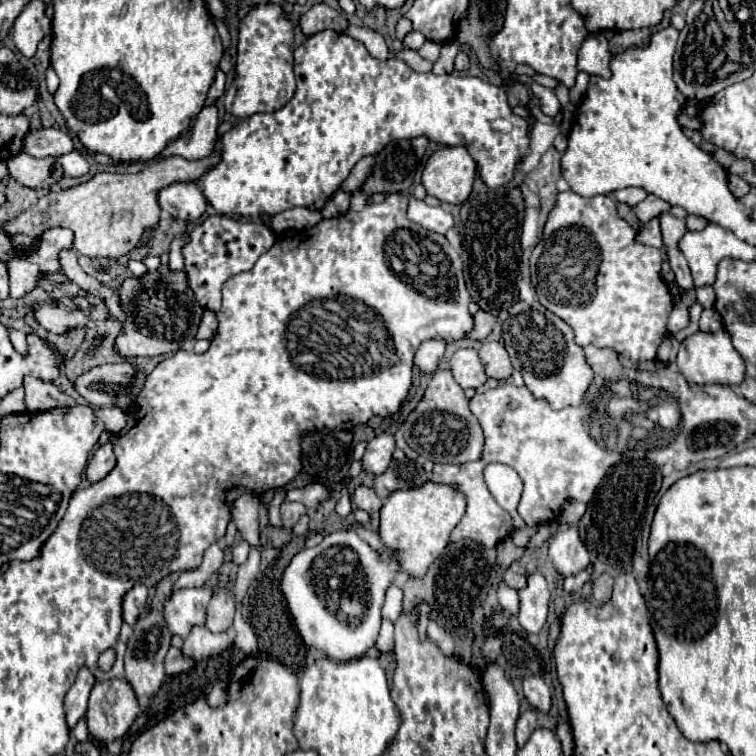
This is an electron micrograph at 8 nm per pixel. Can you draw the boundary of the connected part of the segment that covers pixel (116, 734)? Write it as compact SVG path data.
M125 678L97 682L85 714L91 736L103 742L121 738L139 714L137 696Z

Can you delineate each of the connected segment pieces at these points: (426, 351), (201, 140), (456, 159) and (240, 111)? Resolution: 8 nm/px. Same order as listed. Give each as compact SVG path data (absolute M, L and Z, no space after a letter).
M431 338L423 340L419 350L415 352L415 364L421 368L421 372L433 372L439 364L439 360L445 354L447 342L443 338Z
M217 106L203 108L193 124L193 128L181 138L173 140L161 154L165 156L181 156L185 160L203 160L213 154L217 146Z
M441 148L425 164L423 186L427 194L445 204L463 204L473 188L475 166L475 160L465 148Z
M259 4L257 8L253 8L243 20L241 20L241 26L239 26L239 44L237 44L237 64L235 64L235 80L231 82L231 86L227 88L225 92L225 108L229 114L233 114L235 118L249 118L257 112L275 112L279 110L281 106L285 106L285 102L289 98L293 98L293 90L295 90L295 76L293 76L293 52L291 52L291 42L293 42L293 24L283 16L283 10L277 6L277 4Z

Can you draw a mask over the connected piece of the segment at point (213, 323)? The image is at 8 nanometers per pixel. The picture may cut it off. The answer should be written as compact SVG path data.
M207 310L201 318L201 324L199 324L199 330L197 330L195 338L197 340L201 340L201 338L211 340L215 336L215 332L217 332L217 316L211 310Z

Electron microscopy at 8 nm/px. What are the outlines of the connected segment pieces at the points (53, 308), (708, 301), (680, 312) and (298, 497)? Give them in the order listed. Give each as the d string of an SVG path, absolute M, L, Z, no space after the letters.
M35 302L31 310L37 324L53 334L65 334L71 328L81 328L87 324L87 314L81 310L71 310L59 302Z
M701 286L695 292L697 292L697 300L701 302L703 308L711 308L715 304L715 290L713 290L713 286Z
M677 302L669 320L667 320L667 332L669 334L675 334L679 332L681 328L685 328L689 324L689 312L687 312L687 306L683 302Z
M309 484L301 490L289 490L285 500L295 500L295 502L301 502L305 506L315 506L317 502L321 502L327 496L329 496L329 490L323 484Z

